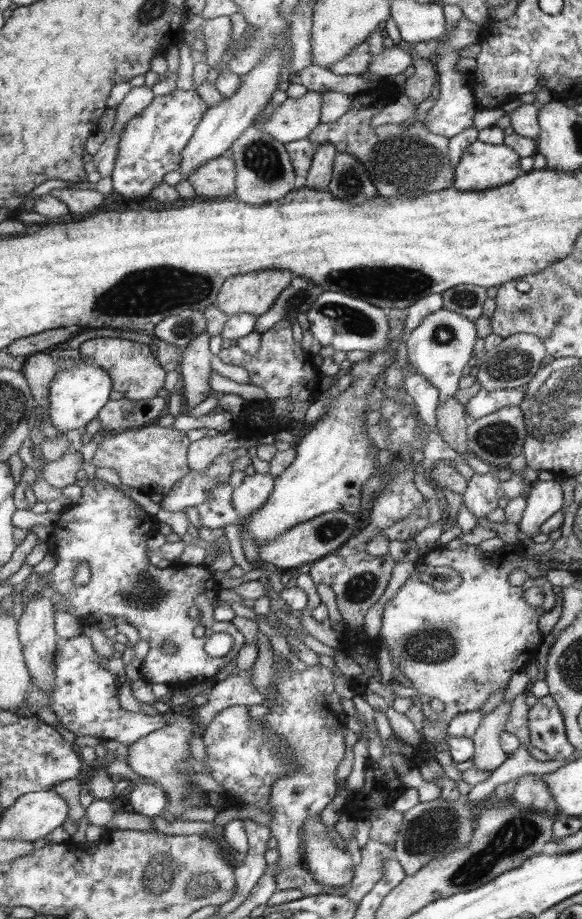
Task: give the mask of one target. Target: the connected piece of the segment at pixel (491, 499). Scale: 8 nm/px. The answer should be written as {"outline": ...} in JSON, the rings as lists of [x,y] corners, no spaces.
{"outline":[[[492,469],[486,474],[476,474],[467,480],[467,488],[463,495],[464,504],[479,519],[486,517],[498,508],[501,496],[500,469]]]}

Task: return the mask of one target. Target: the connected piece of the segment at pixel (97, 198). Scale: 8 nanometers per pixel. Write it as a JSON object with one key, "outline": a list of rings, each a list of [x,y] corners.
{"outline":[[[52,189],[50,194],[66,204],[70,215],[96,212],[107,202],[106,195],[96,189]]]}

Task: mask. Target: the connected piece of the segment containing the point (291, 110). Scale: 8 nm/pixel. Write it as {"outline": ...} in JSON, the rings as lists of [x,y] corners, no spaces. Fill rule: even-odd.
{"outline":[[[308,91],[301,98],[288,97],[267,119],[254,118],[256,128],[286,145],[307,139],[308,133],[321,122],[321,94]]]}

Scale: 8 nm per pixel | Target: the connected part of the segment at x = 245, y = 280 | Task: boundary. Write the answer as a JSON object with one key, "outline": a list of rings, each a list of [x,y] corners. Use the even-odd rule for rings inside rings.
{"outline":[[[266,269],[230,277],[221,288],[216,306],[228,316],[266,314],[293,281],[290,269]]]}

